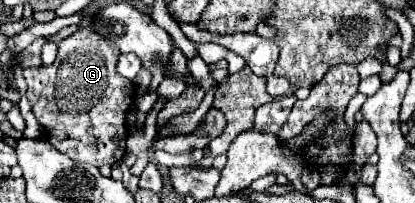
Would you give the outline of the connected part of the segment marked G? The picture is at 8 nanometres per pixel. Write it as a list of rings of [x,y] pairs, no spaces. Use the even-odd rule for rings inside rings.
[[[83,28],[81,34],[73,34],[61,40],[57,60],[51,66],[25,68],[27,98],[37,122],[47,130],[49,142],[71,160],[89,162],[93,166],[115,164],[125,154],[127,138],[127,112],[133,106],[135,84],[117,74],[117,46],[93,32]],[[61,66],[61,86],[57,70]]]

